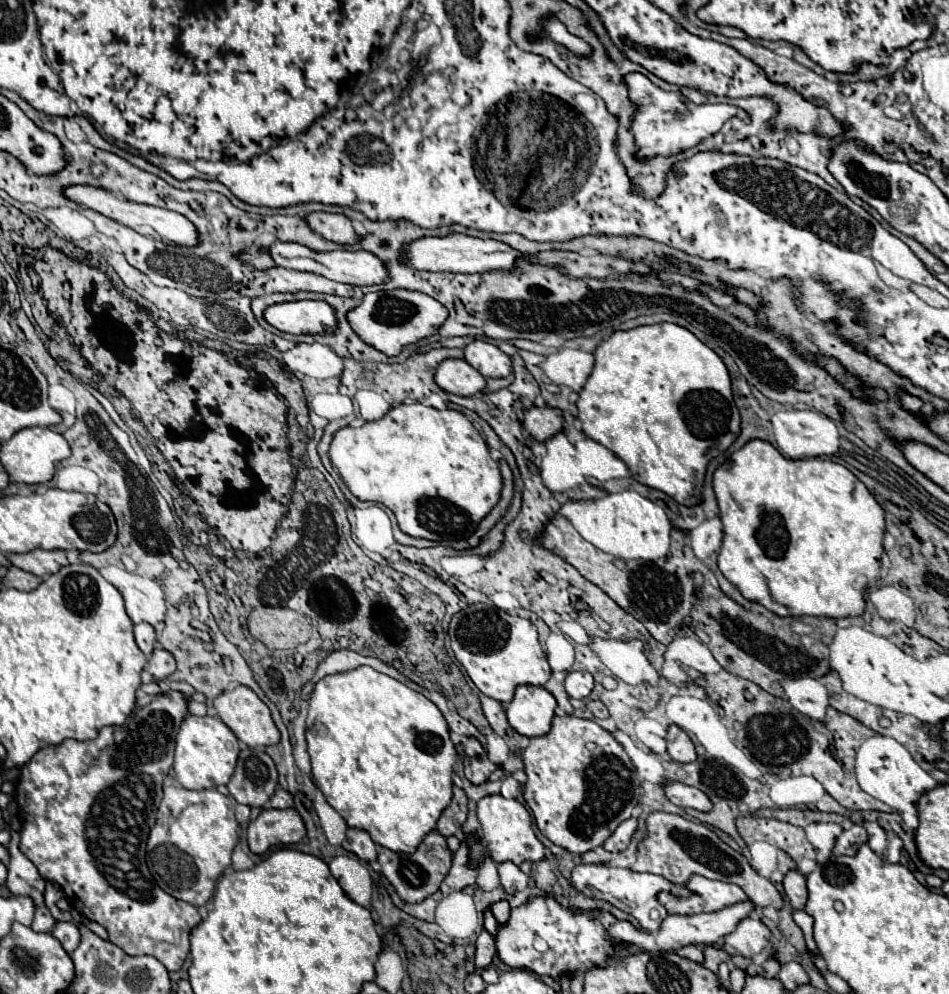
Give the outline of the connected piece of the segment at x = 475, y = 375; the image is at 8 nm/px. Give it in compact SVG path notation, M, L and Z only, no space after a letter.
M445 359L435 373L435 383L453 395L471 397L485 389L485 377L465 359Z

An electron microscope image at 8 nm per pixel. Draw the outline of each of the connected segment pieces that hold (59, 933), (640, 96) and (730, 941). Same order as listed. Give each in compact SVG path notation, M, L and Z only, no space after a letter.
M59 921L53 929L53 937L63 945L63 949L67 953L73 953L81 941L81 933L77 929L75 923L65 923L65 921Z
M627 73L623 77L623 83L627 87L629 101L635 105L635 115L629 127L637 145L635 159L651 159L655 155L671 157L683 153L689 147L695 147L697 143L715 135L723 127L723 123L733 117L739 117L743 123L749 123L749 113L743 109L737 109L733 105L723 105L723 103L695 105L691 101L685 101L685 97L679 91L671 93L671 91L657 89L657 85L653 85L641 73Z
M747 917L743 919L737 929L729 935L723 937L723 941L727 945L731 945L733 949L737 949L737 953L741 953L743 957L751 959L753 955L761 953L769 941L771 941L771 931L767 929L767 925L755 917Z

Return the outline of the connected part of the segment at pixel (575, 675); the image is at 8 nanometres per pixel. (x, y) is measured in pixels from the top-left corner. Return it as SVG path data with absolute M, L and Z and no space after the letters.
M571 671L571 673L567 673L565 689L567 689L569 697L585 699L585 697L589 697L589 693L593 689L593 677L587 671Z

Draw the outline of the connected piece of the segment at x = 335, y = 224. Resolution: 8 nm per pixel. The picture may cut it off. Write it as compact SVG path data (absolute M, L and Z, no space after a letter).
M311 213L305 217L313 231L323 235L329 241L339 245L353 245L359 243L363 237L355 233L353 223L345 215L331 215L331 213Z

